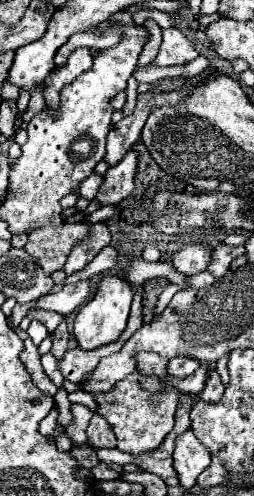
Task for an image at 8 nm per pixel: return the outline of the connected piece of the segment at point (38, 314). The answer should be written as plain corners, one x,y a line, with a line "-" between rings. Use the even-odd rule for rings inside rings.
35,307
33,309
29,309
29,313
27,313
27,317
29,319
37,319
37,321
41,321
45,327
47,327
47,331
55,331
57,329
57,325
61,323
61,315
57,315
55,311
51,313
51,311
37,311

